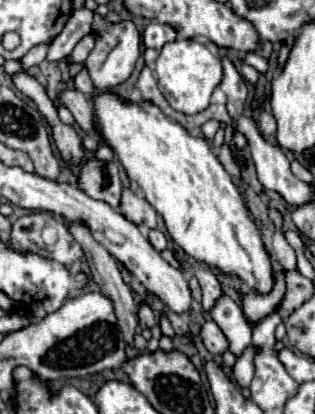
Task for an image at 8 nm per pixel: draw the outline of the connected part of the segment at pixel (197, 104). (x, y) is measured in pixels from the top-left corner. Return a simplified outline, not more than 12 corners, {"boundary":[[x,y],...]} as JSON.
{"boundary":[[195,40],[163,46],[155,74],[173,110],[197,114],[223,78]]}

